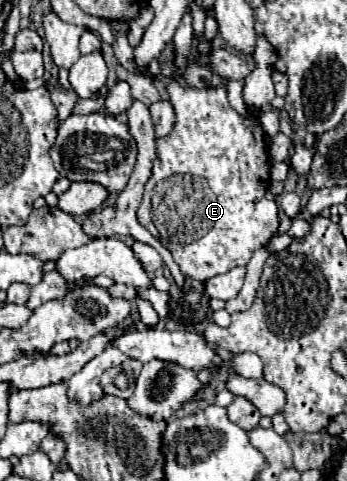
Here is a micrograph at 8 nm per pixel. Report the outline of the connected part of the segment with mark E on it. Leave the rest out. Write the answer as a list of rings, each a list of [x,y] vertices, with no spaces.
[[[113,29],[113,35],[113,51],[119,65],[135,75],[163,81],[177,115],[173,131],[157,139],[159,161],[145,185],[137,219],[171,251],[181,273],[189,279],[203,283],[233,267],[247,265],[253,253],[265,245],[279,227],[277,204],[265,197],[271,161],[259,113],[253,117],[239,115],[227,101],[225,79],[217,89],[187,89],[161,73],[153,75],[149,69],[137,69],[127,35],[117,29]]]

